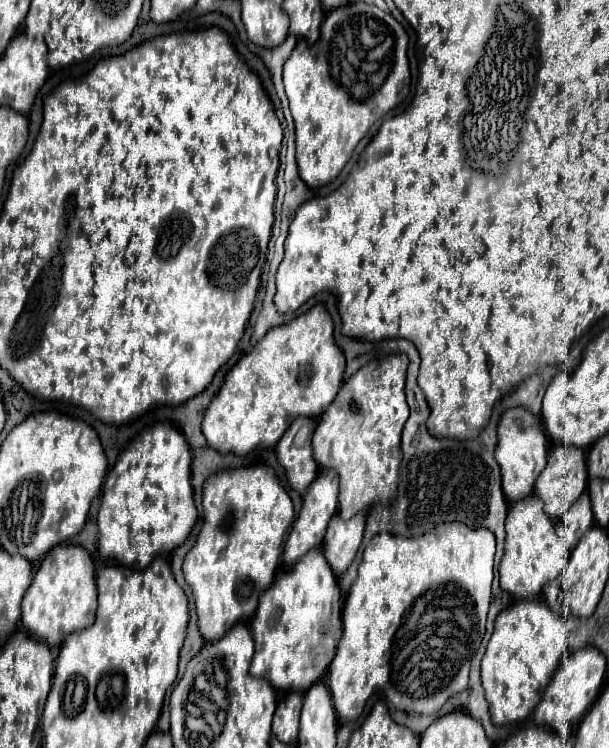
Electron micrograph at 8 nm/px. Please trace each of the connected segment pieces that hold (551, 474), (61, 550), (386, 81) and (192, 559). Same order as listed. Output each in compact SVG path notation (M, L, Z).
M554 444L548 452L548 464L536 480L534 494L538 498L542 498L544 510L550 518L562 518L562 514L566 514L566 510L586 490L586 484L588 484L586 452L582 448L574 448L574 446L566 446L566 444Z
M56 546L36 570L30 588L22 600L22 624L30 634L44 638L48 646L60 646L64 638L78 632L96 614L96 574L90 554L82 546Z
M364 2L332 10L316 44L298 40L284 64L284 88L296 126L300 178L310 188L332 182L370 126L406 98L410 88L406 50L406 30L388 12Z
M244 466L212 474L202 490L204 522L198 532L196 544L184 556L182 572L192 590L198 614L198 628L206 640L218 640L234 624L254 616L258 598L270 588L282 552L284 540L294 522L294 506L288 492L282 488L276 472L270 466Z

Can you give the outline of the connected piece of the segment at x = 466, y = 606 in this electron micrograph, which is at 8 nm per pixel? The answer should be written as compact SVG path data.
M450 522L450 524L440 524L438 528L418 536L418 538L404 538L404 536L392 536L392 534L378 534L374 536L362 554L362 562L358 566L358 578L354 580L350 594L346 598L346 606L342 612L342 622L344 622L344 634L338 644L338 652L334 656L334 662L330 664L328 670L328 688L332 694L334 708L338 710L340 722L354 722L360 718L364 712L364 706L368 698L374 692L384 692L388 702L396 710L404 712L414 712L414 714L434 714L440 710L440 706L454 694L460 694L468 688L468 670L470 670L470 660L474 658L486 630L486 614L490 606L490 586L494 578L494 552L496 552L496 536L486 530L486 528L468 528L462 522Z

